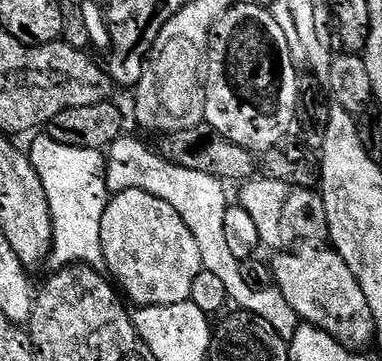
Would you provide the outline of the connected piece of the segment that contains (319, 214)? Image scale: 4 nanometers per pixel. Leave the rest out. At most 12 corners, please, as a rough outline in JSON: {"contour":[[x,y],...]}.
{"contour":[[258,177],[237,203],[275,249],[328,242],[322,194]]}

